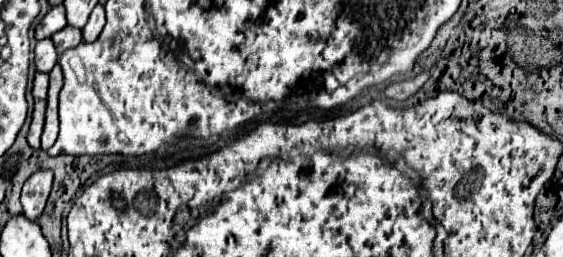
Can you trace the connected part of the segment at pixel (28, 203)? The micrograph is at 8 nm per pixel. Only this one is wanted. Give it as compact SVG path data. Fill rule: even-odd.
M37 170L25 184L21 192L21 204L23 204L23 214L29 220L37 220L45 208L45 202L51 192L51 182L53 182L53 172L51 170Z

